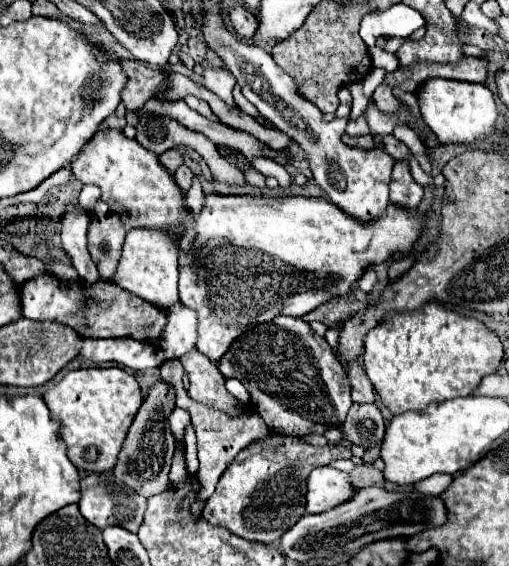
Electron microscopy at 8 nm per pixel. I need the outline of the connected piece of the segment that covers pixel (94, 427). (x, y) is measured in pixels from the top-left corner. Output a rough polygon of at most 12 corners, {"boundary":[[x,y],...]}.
{"boundary":[[119,366],[73,370],[47,390],[69,460],[115,466],[143,404]]}

